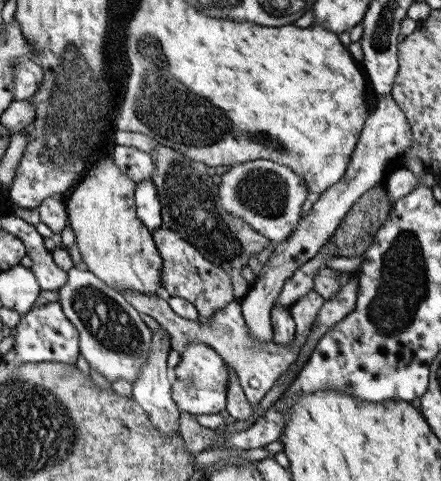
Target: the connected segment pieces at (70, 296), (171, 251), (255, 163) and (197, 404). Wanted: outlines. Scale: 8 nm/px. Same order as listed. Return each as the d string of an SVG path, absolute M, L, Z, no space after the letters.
M72 267L67 272L67 281L58 289L58 300L66 318L76 327L79 332L79 347L84 360L89 366L97 370L112 384L114 380L123 378L131 384L139 371L139 368L146 362L149 355L152 330L150 330L138 312L124 297L92 274L87 268L80 269Z
M164 226L151 231L151 235L156 249L158 249L160 255L162 255L162 270L160 273L161 285L170 293L170 297L185 298L188 302L191 302L198 311L199 320L211 320L217 310L224 308L226 304L235 300L230 275L224 269L206 260L194 246L191 246L175 232L172 232L172 230Z
M252 160L229 167L218 186L219 201L230 214L244 219L262 236L282 243L303 216L302 204L310 198L308 188L291 168L273 160Z
M198 341L188 343L179 353L178 365L173 370L168 370L172 398L179 410L194 416L225 412L230 388L228 364L213 348Z

